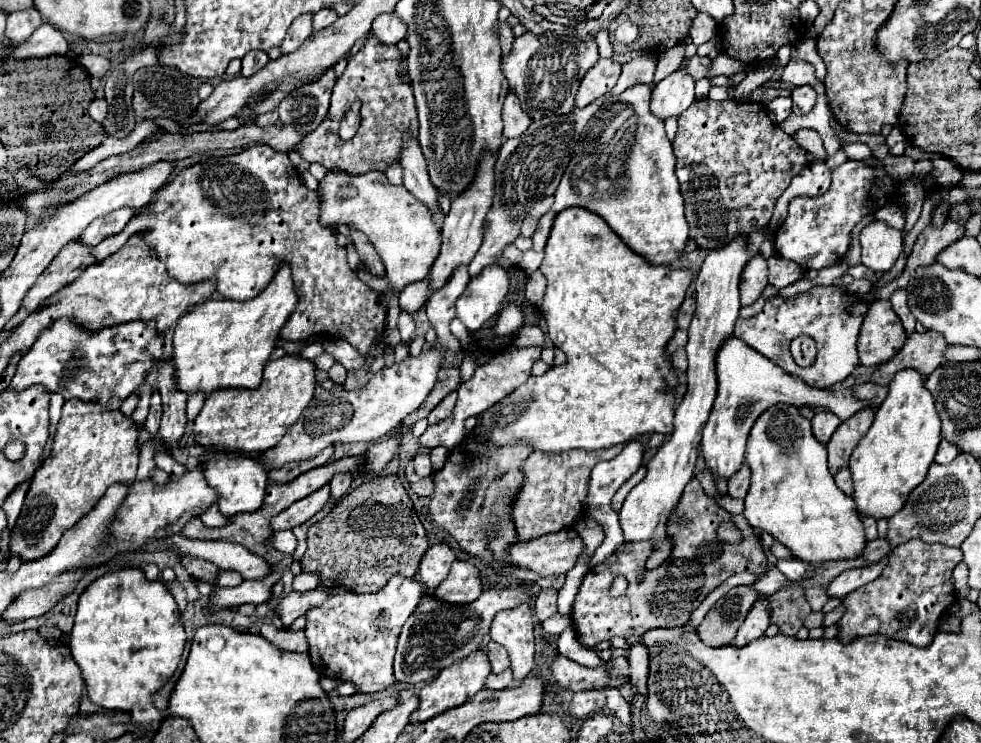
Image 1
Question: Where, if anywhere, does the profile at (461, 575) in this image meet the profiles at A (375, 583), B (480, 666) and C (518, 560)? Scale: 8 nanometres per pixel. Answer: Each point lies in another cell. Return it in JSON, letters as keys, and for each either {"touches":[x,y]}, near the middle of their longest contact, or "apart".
{"A":"apart","B":"apart","C":"apart"}

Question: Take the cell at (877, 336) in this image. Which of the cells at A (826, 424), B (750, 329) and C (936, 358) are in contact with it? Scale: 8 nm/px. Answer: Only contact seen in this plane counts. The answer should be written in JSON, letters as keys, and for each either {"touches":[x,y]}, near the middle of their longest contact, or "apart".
{"A":"apart","B":{"touches":[858,335]},"C":{"touches":[894,355]}}

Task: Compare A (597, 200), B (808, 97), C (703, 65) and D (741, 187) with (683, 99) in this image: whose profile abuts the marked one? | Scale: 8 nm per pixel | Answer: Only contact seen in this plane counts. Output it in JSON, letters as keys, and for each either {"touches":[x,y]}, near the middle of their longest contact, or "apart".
{"A":{"touches":[650,108]},"B":"apart","C":{"touches":[689,73]},"D":{"touches":[686,108]}}

